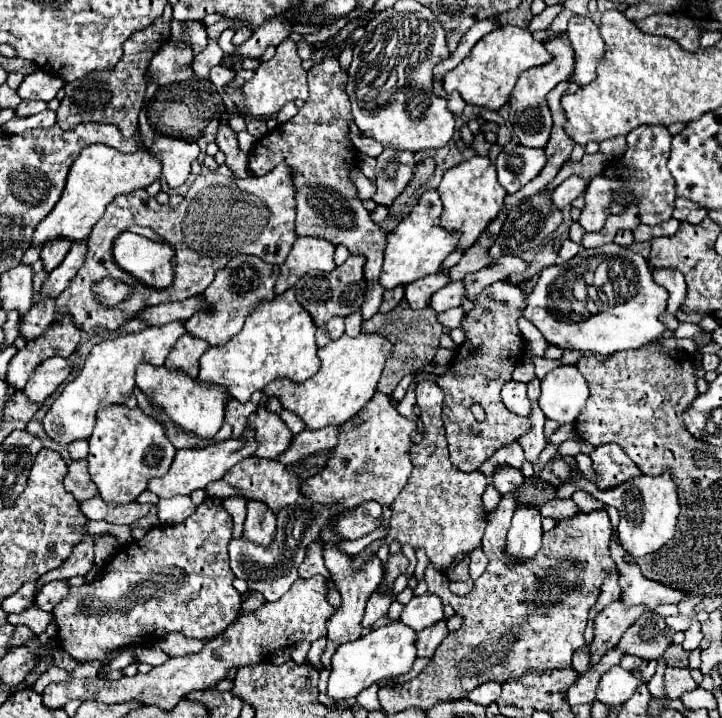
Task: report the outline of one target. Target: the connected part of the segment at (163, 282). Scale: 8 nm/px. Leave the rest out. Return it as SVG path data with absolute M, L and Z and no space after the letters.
M122 233L114 245L116 263L148 287L164 289L172 285L174 249L168 243L148 239L138 233Z

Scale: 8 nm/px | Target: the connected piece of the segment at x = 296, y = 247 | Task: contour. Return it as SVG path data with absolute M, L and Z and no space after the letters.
M298 237L292 245L290 255L280 265L280 277L276 281L276 295L294 287L296 281L308 271L330 273L336 269L334 263L336 245L322 237Z

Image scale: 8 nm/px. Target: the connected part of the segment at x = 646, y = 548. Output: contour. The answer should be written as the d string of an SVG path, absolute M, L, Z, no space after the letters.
M664 471L662 475L638 475L634 479L628 479L612 489L598 491L596 499L604 501L606 505L614 505L620 513L620 525L618 525L618 537L620 543L626 547L626 551L640 559L648 553L658 551L664 547L676 531L676 521L680 515L680 499L678 499L678 485L672 479L670 471Z

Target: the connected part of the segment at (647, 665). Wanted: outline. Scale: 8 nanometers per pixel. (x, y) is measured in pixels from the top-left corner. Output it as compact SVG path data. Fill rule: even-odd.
M642 661L642 665L638 667L638 669L634 669L632 671L632 675L634 677L640 677L640 679L646 679L646 681L650 681L652 679L652 675L654 675L654 671L656 671L656 661Z

